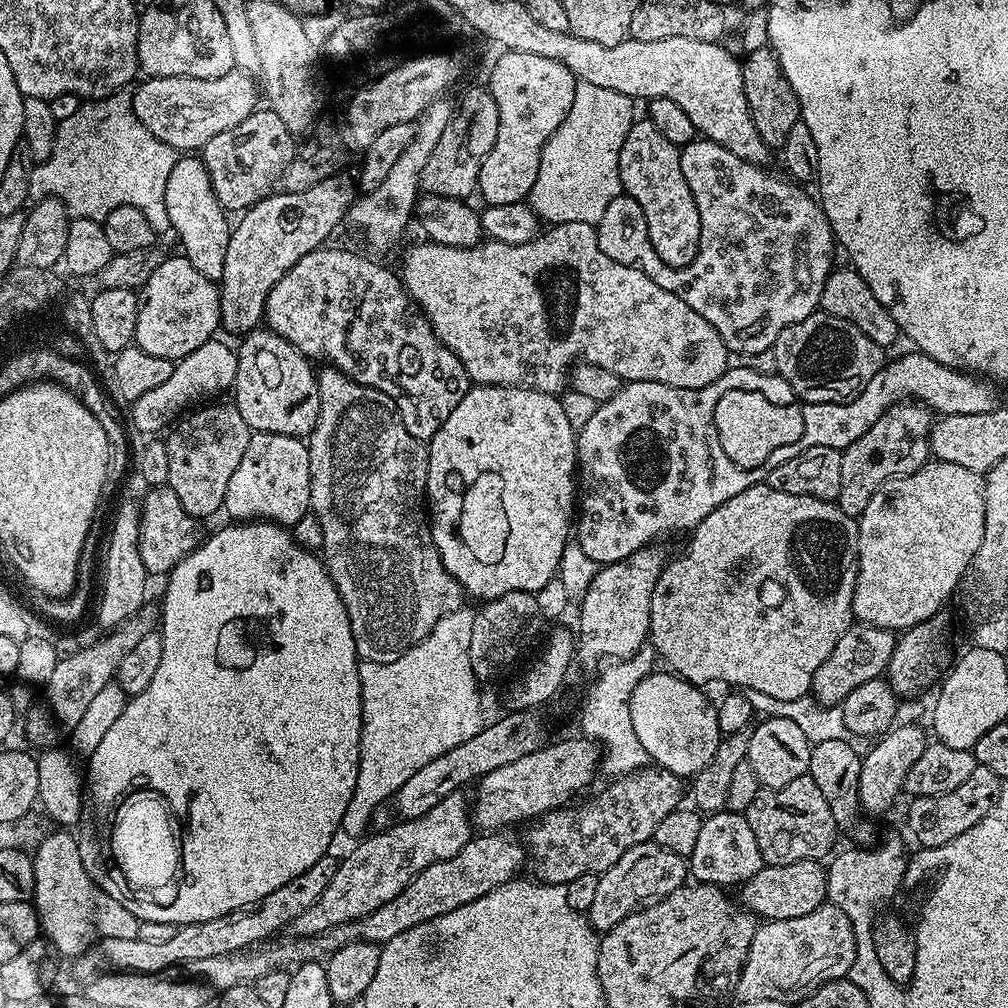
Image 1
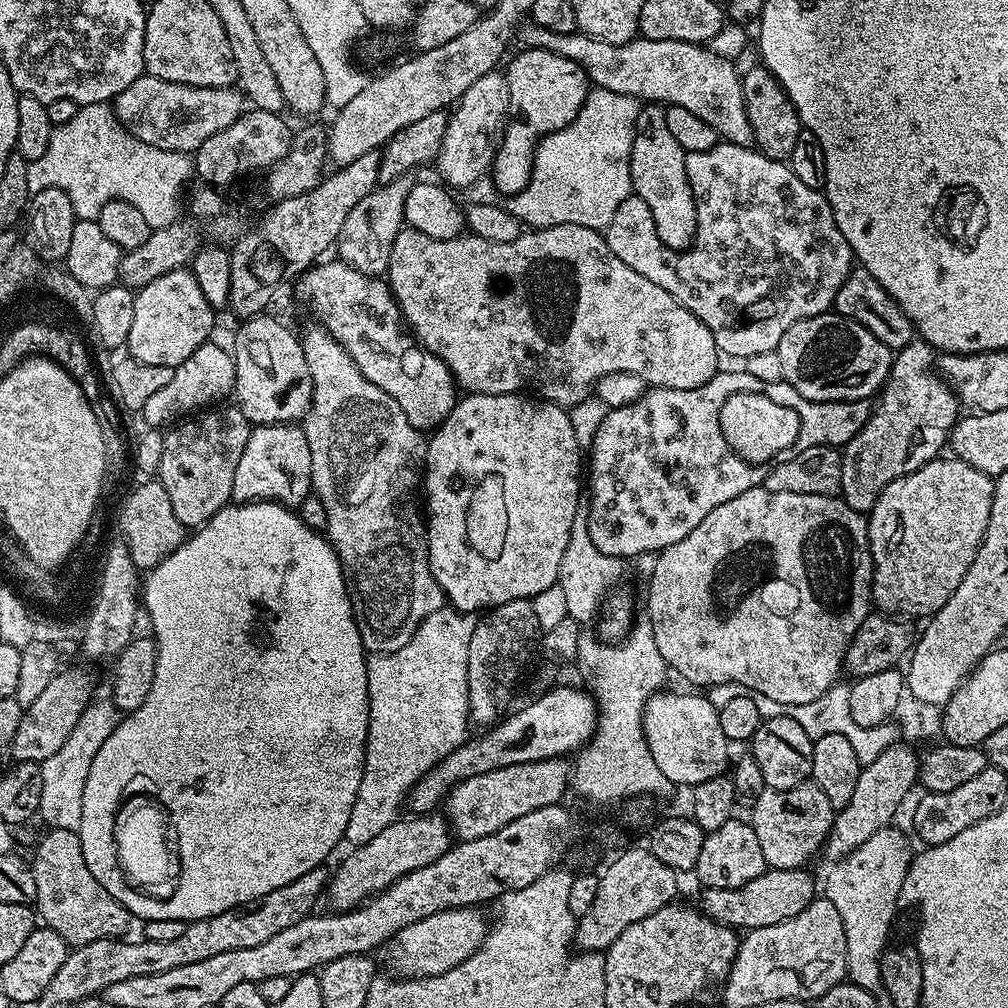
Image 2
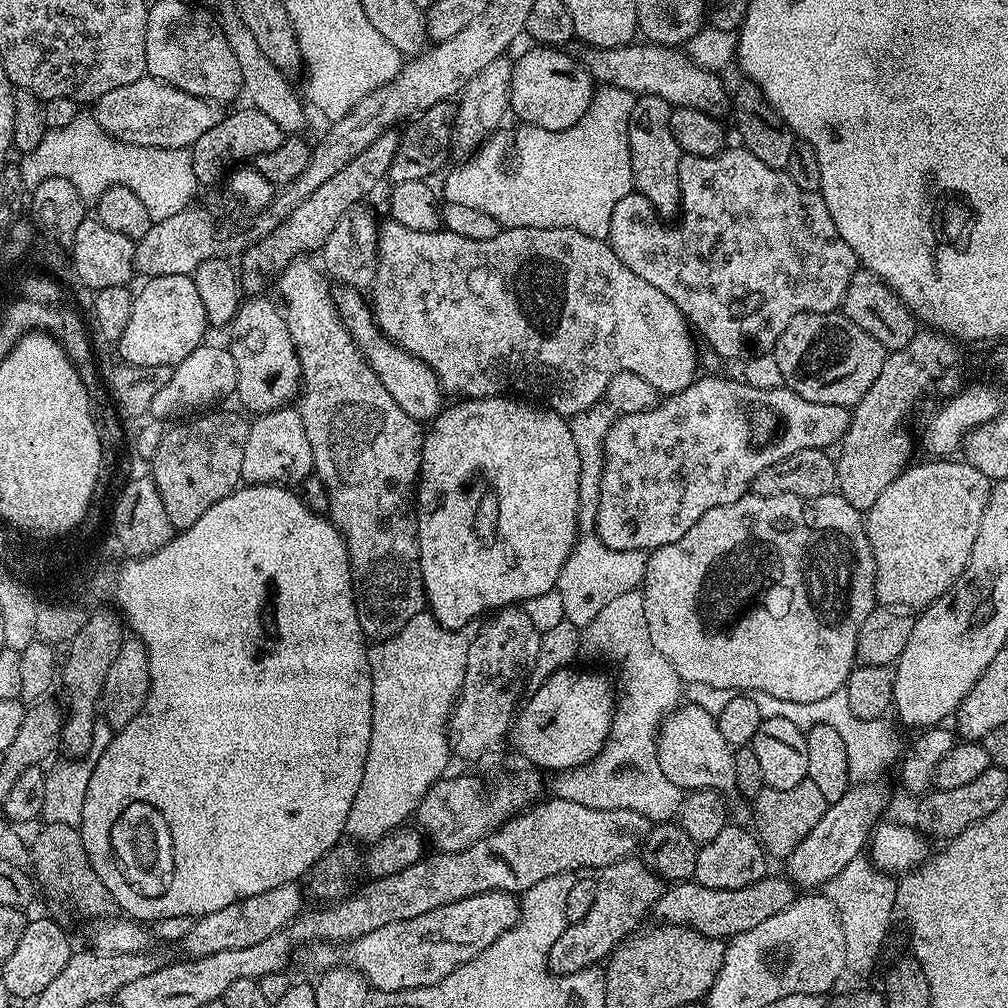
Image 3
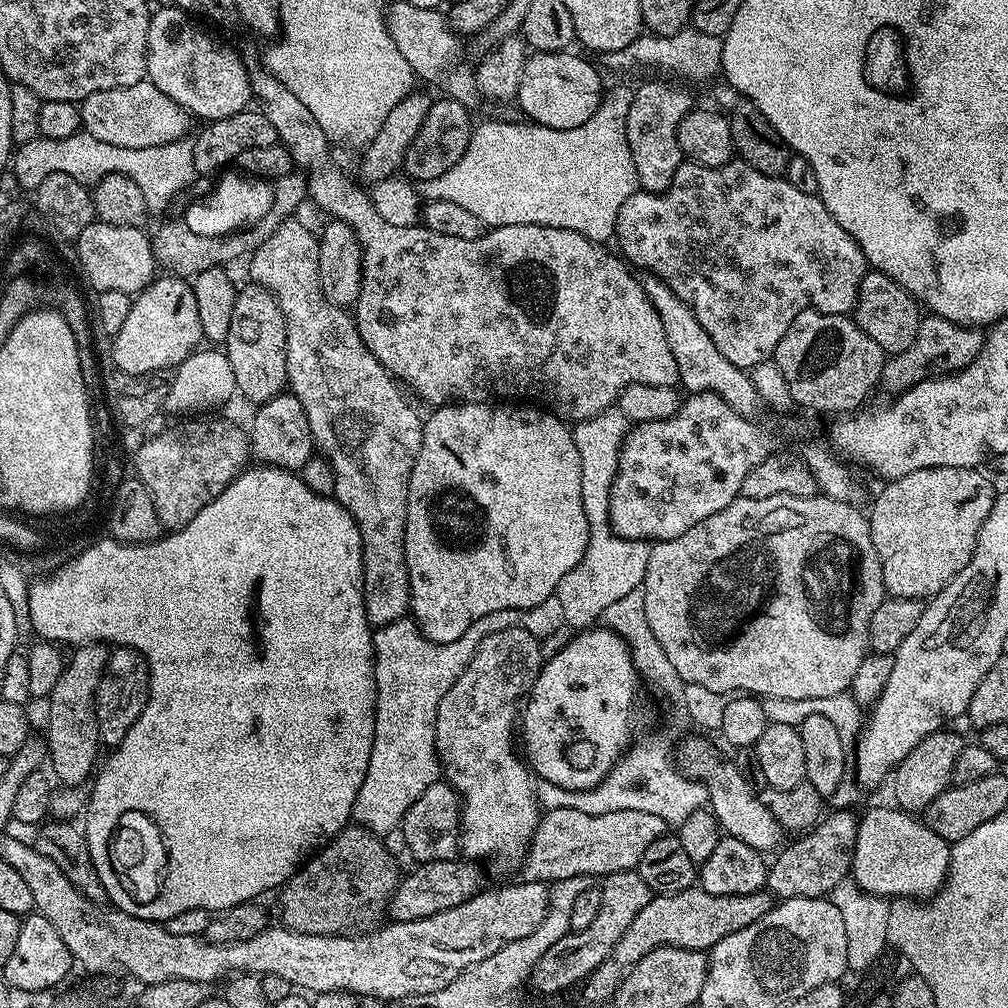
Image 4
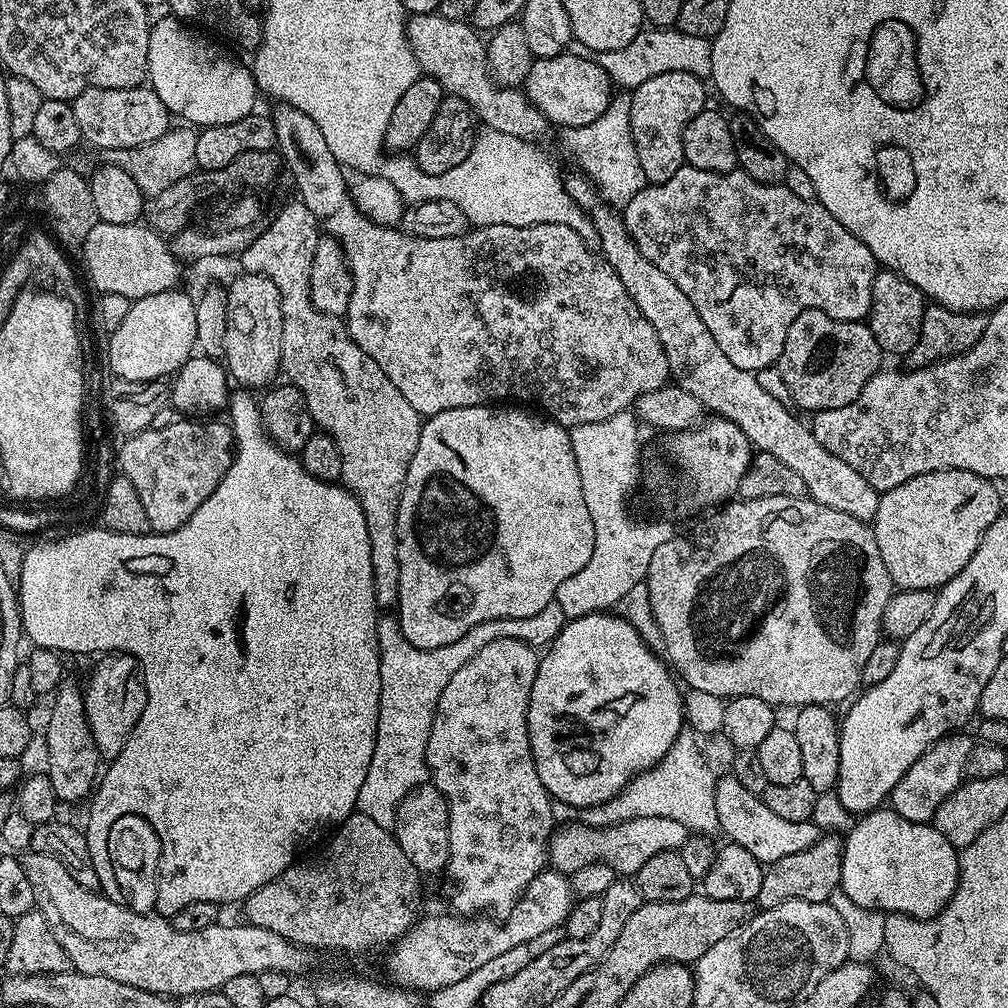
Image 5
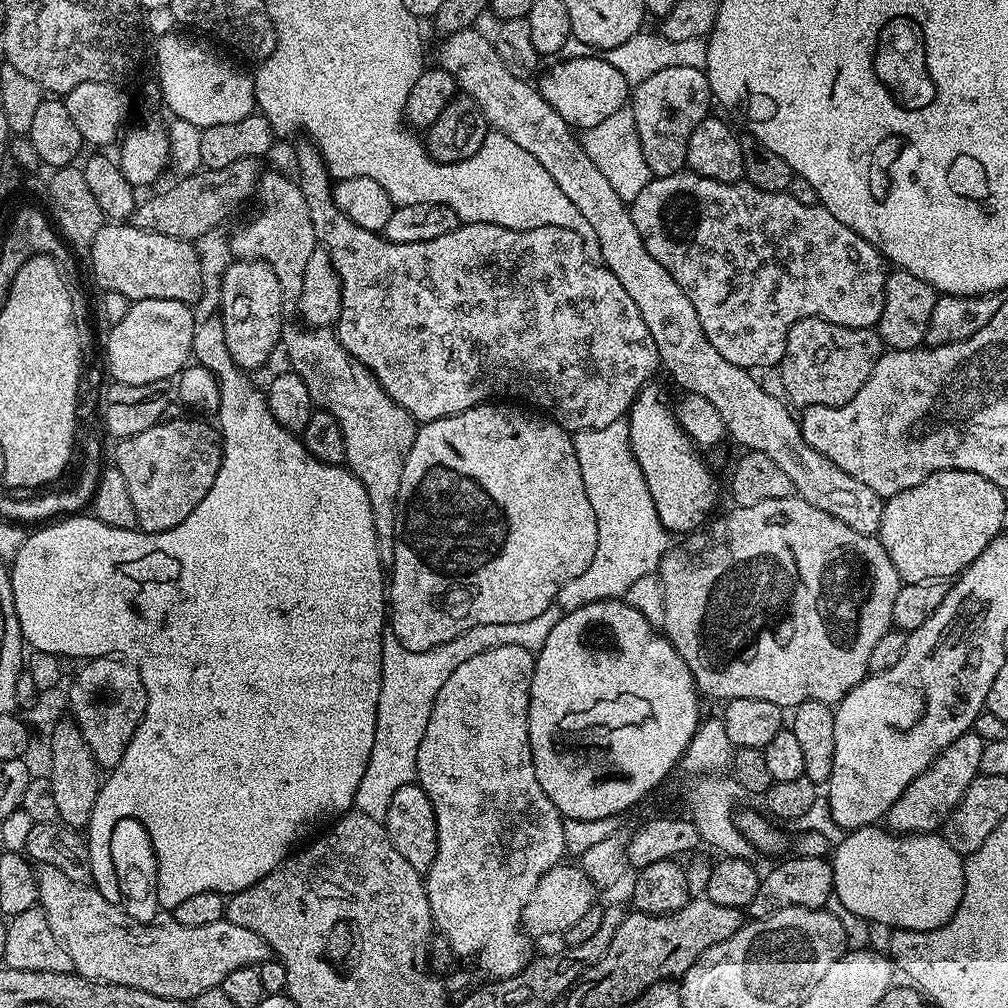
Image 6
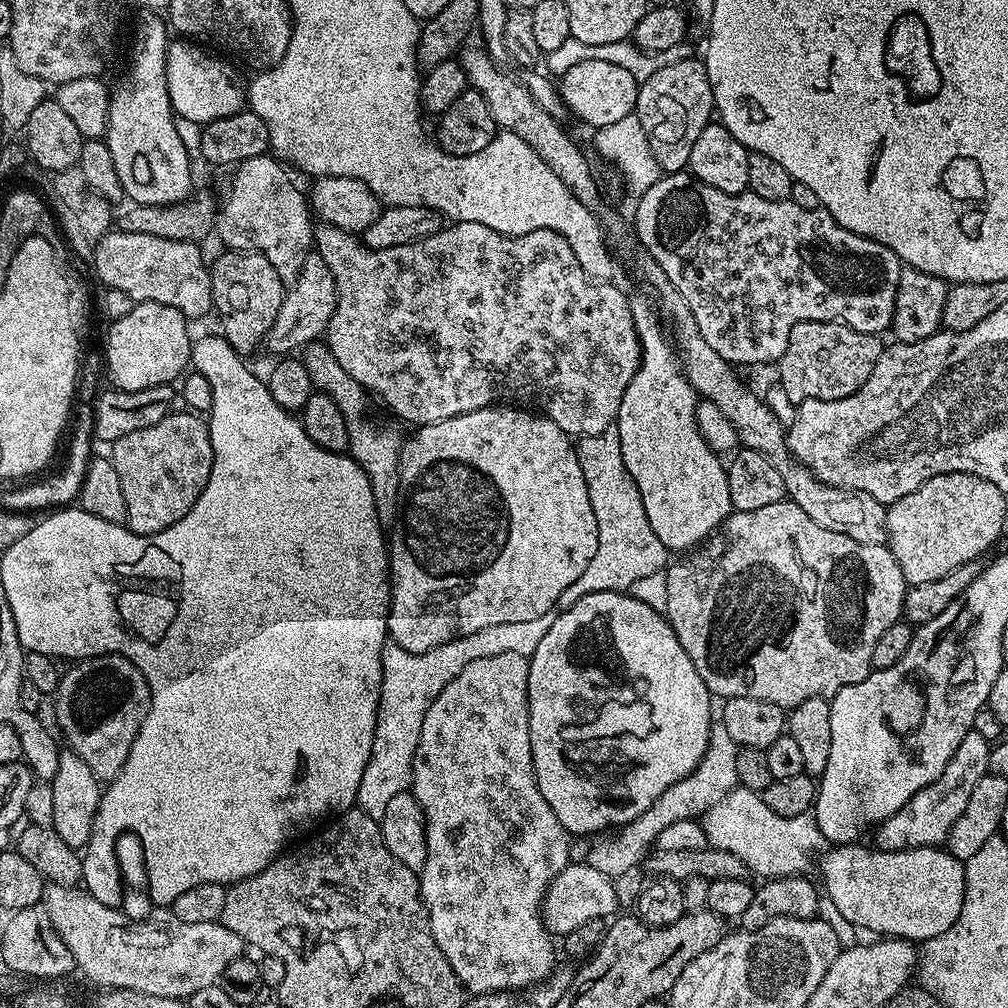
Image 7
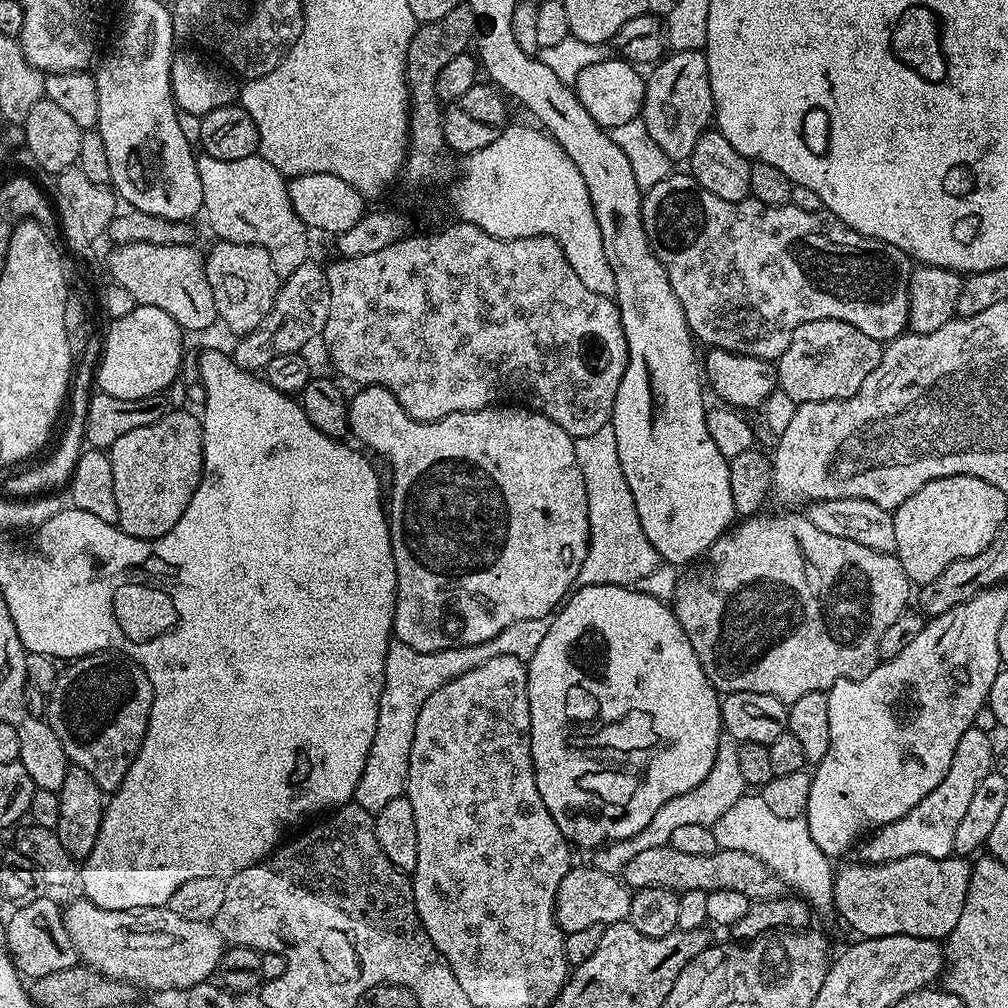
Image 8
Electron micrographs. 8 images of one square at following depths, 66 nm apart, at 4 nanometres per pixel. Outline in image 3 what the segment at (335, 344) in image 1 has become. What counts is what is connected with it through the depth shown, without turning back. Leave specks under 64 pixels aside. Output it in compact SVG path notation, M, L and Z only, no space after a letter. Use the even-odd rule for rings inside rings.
M345 287L339 297L335 297L336 311L340 313L340 321L348 328L352 335L352 341L358 346L358 350L366 358L366 362L378 374L378 378L390 390L390 398L410 414L418 422L431 422L440 415L446 404L446 396L440 386L440 379L422 362L409 355L407 351L400 348L392 340L387 340L376 324L372 310L367 299L364 300L355 288ZM445 399L445 400L444 400ZM425 420L425 421L424 421Z

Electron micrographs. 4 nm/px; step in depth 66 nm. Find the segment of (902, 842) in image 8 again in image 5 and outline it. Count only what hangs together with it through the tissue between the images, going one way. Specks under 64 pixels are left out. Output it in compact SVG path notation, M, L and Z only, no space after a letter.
M957 730L943 736L926 750L926 754L922 754L922 758L918 758L918 762L914 762L914 766L910 766L910 770L906 770L906 774L902 774L890 797L892 811L906 818L906 822L926 824L932 821L938 806L942 806L942 802L946 802L946 798L950 798L950 794L954 794L954 790L966 779L966 762L974 743L973 737L966 733Z

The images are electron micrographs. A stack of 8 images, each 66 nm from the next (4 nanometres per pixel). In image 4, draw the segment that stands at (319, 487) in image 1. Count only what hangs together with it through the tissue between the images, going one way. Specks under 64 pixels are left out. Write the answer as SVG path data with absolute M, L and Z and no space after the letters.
M291 218L278 226L274 234L266 239L266 242L258 246L251 253L247 261L248 272L253 276L255 283L264 288L272 296L276 297L278 306L282 310L282 318L286 326L286 370L288 371L287 387L291 395L302 402L302 410L306 410L306 418L310 422L310 434L313 445L318 449L319 455L330 462L334 474L334 499L338 501L354 518L354 522L360 528L362 538L362 550L364 551L364 605L368 615L368 623L373 626L383 626L395 620L405 619L410 608L412 588L408 584L408 567L406 566L406 554L404 553L404 523L408 517L408 483L410 474L414 470L414 462L418 458L418 450L422 446L422 434L424 433L424 420L414 409L408 405L408 400L403 396L401 385L384 369L370 354L370 350L362 342L362 338L356 329L356 321L350 315L348 308L339 308L338 305L329 302L322 294L322 282L318 274L318 246L320 245L317 233L311 232L299 218Z

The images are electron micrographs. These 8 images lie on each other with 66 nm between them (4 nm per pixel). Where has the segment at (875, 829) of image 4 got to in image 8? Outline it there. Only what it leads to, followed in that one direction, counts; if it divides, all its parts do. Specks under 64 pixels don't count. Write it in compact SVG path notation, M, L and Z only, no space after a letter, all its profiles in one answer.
M955 854L935 860L929 856L898 858L885 864L855 862L834 873L832 896L839 919L852 924L860 938L870 936L921 936L927 940L943 941L958 926L958 914L968 893L968 879L972 873L969 861Z

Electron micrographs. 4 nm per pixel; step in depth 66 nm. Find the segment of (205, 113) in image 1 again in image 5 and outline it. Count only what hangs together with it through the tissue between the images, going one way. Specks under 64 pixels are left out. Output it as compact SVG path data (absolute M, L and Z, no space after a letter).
M150 86L138 88L88 88L71 100L78 130L85 141L96 148L133 150L153 144L170 127L170 113L162 98Z

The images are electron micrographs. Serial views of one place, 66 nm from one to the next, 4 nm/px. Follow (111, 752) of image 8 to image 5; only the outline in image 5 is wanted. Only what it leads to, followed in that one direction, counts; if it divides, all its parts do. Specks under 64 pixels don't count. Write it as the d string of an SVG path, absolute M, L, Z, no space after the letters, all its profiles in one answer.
M104 654L99 657L96 669L88 680L88 685L83 685L82 695L86 706L86 718L90 722L90 732L94 734L94 742L98 746L101 757L111 758L122 754L122 746L126 746L126 738L134 730L138 718L142 718L148 695L144 689L144 677L140 666L133 656L123 654Z

